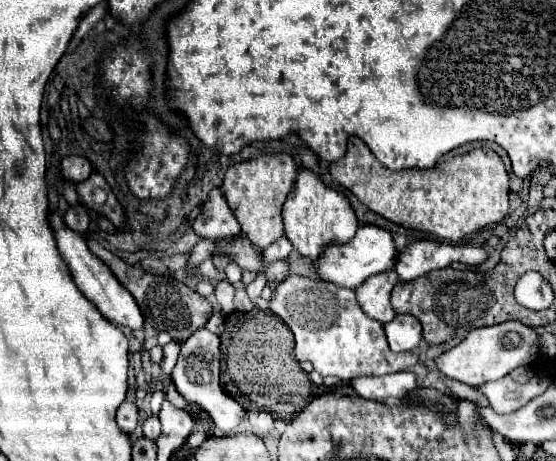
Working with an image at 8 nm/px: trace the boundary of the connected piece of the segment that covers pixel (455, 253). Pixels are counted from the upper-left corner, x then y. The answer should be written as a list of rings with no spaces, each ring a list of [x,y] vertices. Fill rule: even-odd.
[[[413,241],[399,253],[395,271],[401,281],[413,281],[431,271],[445,269],[451,263],[479,267],[487,259],[483,245],[449,245],[439,241]]]

